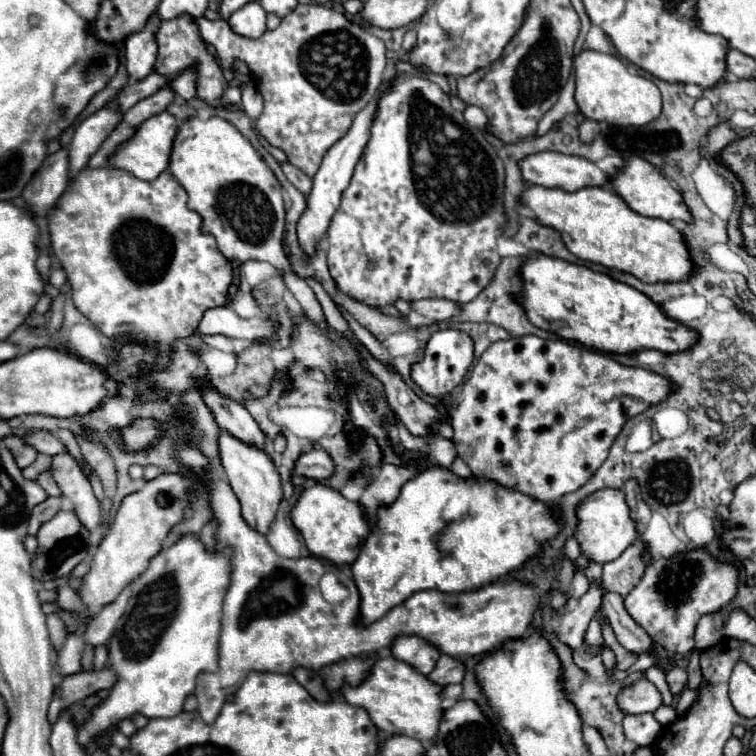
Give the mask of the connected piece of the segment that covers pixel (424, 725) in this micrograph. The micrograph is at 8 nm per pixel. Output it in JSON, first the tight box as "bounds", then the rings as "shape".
{"bounds":[343,655,443,745],"shape":[[[389,655],[377,659],[377,663],[371,669],[371,675],[359,687],[343,687],[343,697],[347,703],[363,707],[369,713],[371,721],[377,725],[377,729],[387,731],[391,735],[415,737],[421,743],[429,745],[437,735],[443,717],[441,691],[443,685],[433,683],[415,667]]]}

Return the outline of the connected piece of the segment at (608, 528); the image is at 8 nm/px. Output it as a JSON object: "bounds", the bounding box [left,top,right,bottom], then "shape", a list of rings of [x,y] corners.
{"bounds":[577,489,637,563],"shape":[[[599,489],[591,493],[577,509],[579,517],[579,545],[583,549],[583,559],[593,559],[597,563],[607,563],[617,559],[631,543],[637,541],[637,523],[631,517],[625,493],[621,489]]]}

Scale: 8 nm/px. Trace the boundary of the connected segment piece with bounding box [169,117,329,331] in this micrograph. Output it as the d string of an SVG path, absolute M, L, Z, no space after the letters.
M191 117L177 131L169 171L189 193L189 209L203 217L203 231L217 239L219 251L229 261L269 261L277 271L287 273L287 289L301 303L309 321L327 331L329 323L321 303L313 289L289 271L289 263L283 253L285 205L281 183L249 139L221 117L211 117L207 121Z

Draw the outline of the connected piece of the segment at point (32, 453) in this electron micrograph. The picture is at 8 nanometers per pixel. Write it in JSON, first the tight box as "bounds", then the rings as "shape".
{"bounds":[5,435,37,469],"shape":[[[15,435],[5,437],[5,445],[13,453],[13,459],[15,459],[19,469],[29,467],[35,461],[35,457],[37,457],[37,451],[31,445],[27,445],[21,437],[15,437]]]}

